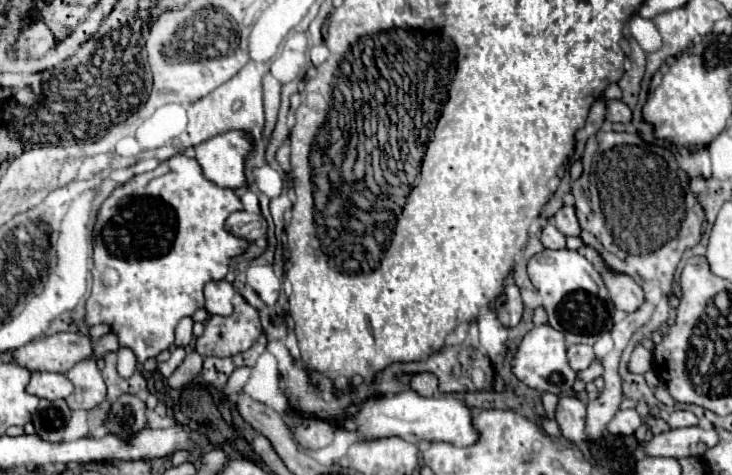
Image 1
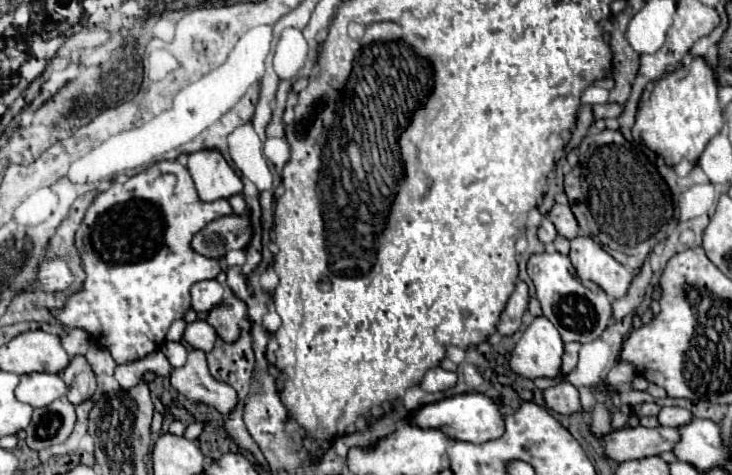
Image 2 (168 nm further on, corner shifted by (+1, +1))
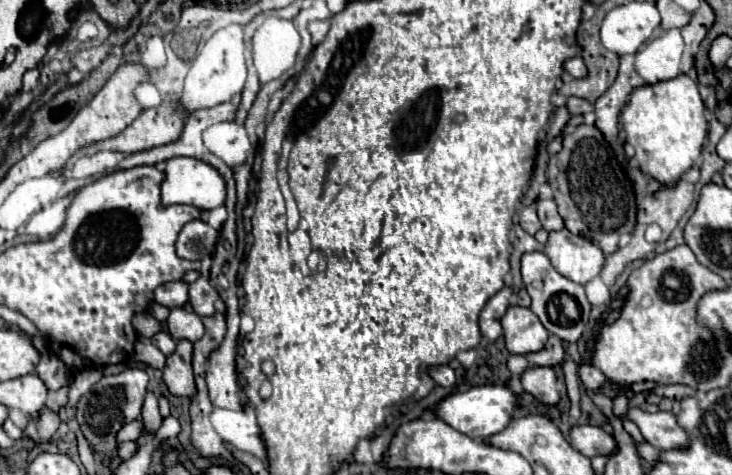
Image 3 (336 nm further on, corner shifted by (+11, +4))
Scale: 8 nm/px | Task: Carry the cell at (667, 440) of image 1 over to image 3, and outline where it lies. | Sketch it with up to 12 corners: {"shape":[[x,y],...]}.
{"shape":[[574,426],[570,444],[588,458],[610,456],[616,438],[598,426]]}

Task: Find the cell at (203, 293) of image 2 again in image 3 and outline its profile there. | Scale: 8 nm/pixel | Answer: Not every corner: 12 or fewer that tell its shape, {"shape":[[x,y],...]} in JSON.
{"shape":[[168,282],[156,288],[154,300],[166,308],[188,302],[188,282]]}

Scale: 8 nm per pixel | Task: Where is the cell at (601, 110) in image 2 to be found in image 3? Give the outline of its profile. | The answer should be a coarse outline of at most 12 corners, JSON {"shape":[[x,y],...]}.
{"shape":[[568,98],[566,108],[570,114],[586,114],[594,104],[584,98]]}

